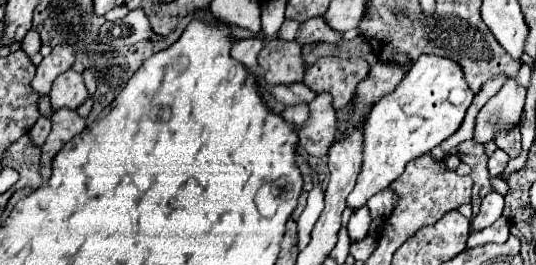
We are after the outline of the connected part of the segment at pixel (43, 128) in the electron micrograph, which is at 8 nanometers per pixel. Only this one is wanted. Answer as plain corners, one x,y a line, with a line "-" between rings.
41,115
41,117
37,119
37,123
33,125
33,129
29,131
29,135
31,135
31,139
35,141
35,145
43,145
45,139
47,139
47,135
49,135
49,131
51,131
51,119

